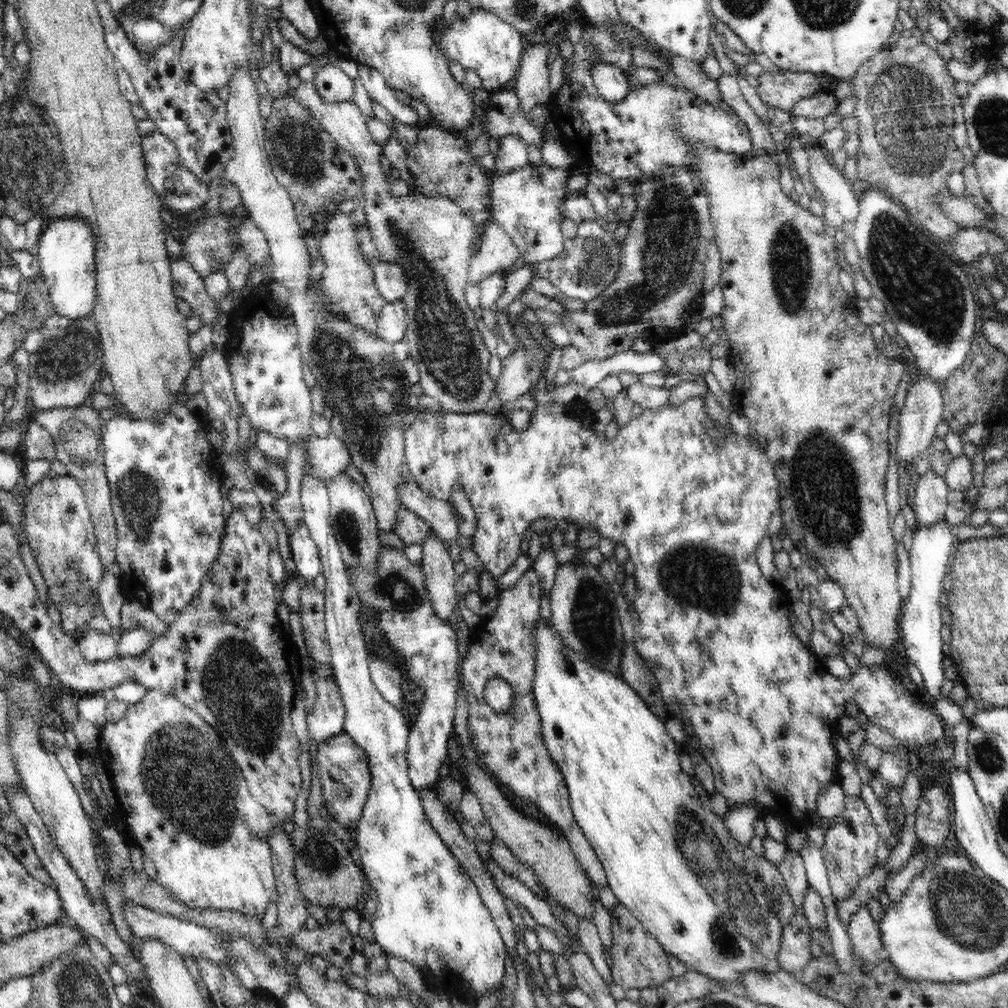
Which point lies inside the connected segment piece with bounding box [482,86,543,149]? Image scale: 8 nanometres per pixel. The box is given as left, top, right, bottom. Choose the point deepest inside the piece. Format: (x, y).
(504, 117)

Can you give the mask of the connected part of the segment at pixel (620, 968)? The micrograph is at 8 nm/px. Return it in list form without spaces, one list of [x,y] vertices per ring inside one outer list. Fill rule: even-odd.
[[[594,900],[594,924],[604,949],[612,956],[611,974],[613,982],[610,982],[608,987],[610,987],[610,992],[617,1001],[627,999],[626,989],[654,988],[672,976],[668,956],[660,947],[660,943],[652,934],[645,931],[644,926],[630,914],[624,904],[616,904],[609,910],[602,905],[601,901]]]

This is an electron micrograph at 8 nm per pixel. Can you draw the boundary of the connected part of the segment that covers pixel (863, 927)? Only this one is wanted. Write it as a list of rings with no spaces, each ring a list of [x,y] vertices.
[[[862,906],[856,914],[852,914],[846,927],[854,953],[860,957],[860,965],[868,974],[881,960],[880,932],[868,906]]]

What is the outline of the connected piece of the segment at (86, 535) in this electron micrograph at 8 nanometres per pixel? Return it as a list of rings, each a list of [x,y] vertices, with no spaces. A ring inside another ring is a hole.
[[[46,476],[32,486],[25,498],[23,514],[25,514],[25,534],[30,541],[32,555],[46,583],[48,598],[60,611],[62,618],[60,626],[63,633],[73,637],[76,630],[84,630],[86,624],[92,620],[92,613],[88,611],[90,605],[84,607],[84,603],[80,603],[80,592],[97,592],[98,584],[106,572],[97,550],[94,523],[92,523],[92,517],[86,505],[82,486],[72,476]],[[65,558],[72,558],[71,567],[64,567]]]

